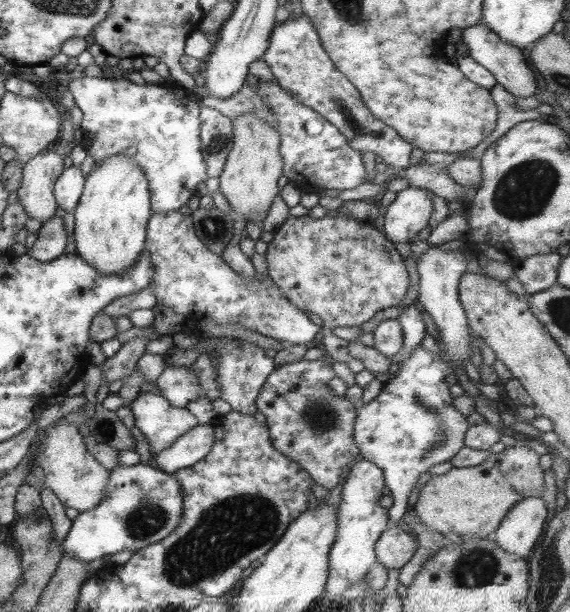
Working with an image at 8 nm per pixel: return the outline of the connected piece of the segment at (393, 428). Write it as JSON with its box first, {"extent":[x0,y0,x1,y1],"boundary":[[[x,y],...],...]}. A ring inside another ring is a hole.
{"extent":[352,344,469,528],"boundary":[[[416,344],[416,348],[412,348],[412,352],[410,352],[410,356],[406,356],[404,360],[398,362],[398,370],[394,377],[384,382],[378,395],[368,404],[358,408],[356,412],[352,440],[358,448],[359,456],[382,470],[384,484],[392,498],[392,505],[387,507],[386,528],[392,528],[396,526],[398,520],[402,520],[402,515],[408,508],[408,495],[414,488],[418,475],[428,471],[434,464],[449,462],[458,449],[463,446],[464,433],[469,426],[466,417],[452,406],[453,398],[448,391],[449,386],[444,382],[444,378],[449,372],[450,368],[440,358],[439,353],[432,353],[420,344]]]}

